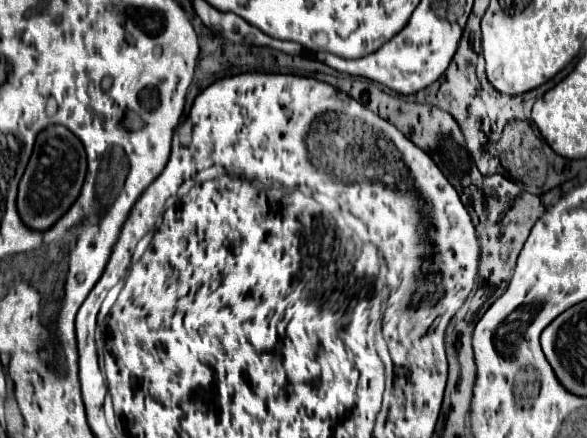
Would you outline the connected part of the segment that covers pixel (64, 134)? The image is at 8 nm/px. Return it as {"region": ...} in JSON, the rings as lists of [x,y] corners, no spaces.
{"region":[[[49,125],[37,135],[29,165],[19,183],[17,209],[31,229],[49,229],[77,199],[87,173],[87,159],[81,141],[63,125]]]}

